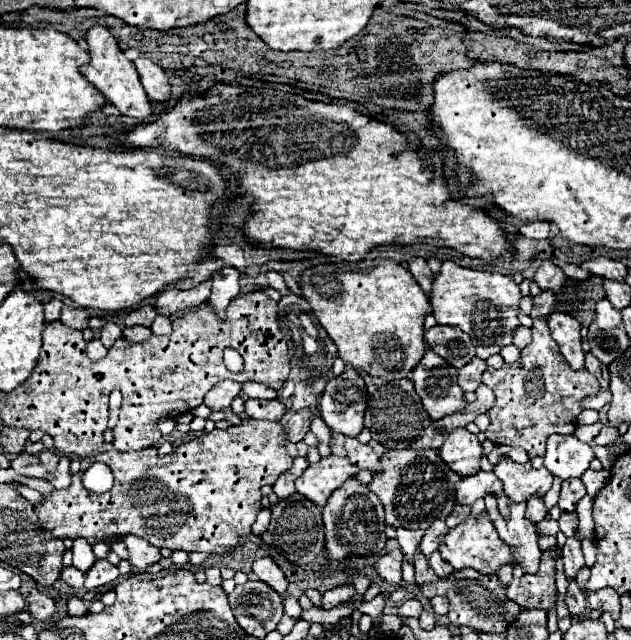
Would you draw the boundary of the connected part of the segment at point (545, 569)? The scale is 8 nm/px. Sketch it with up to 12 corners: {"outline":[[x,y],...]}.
{"outline":[[560,549],[542,551],[534,575],[514,577],[508,599],[524,609],[550,611],[558,601],[554,583]]}

